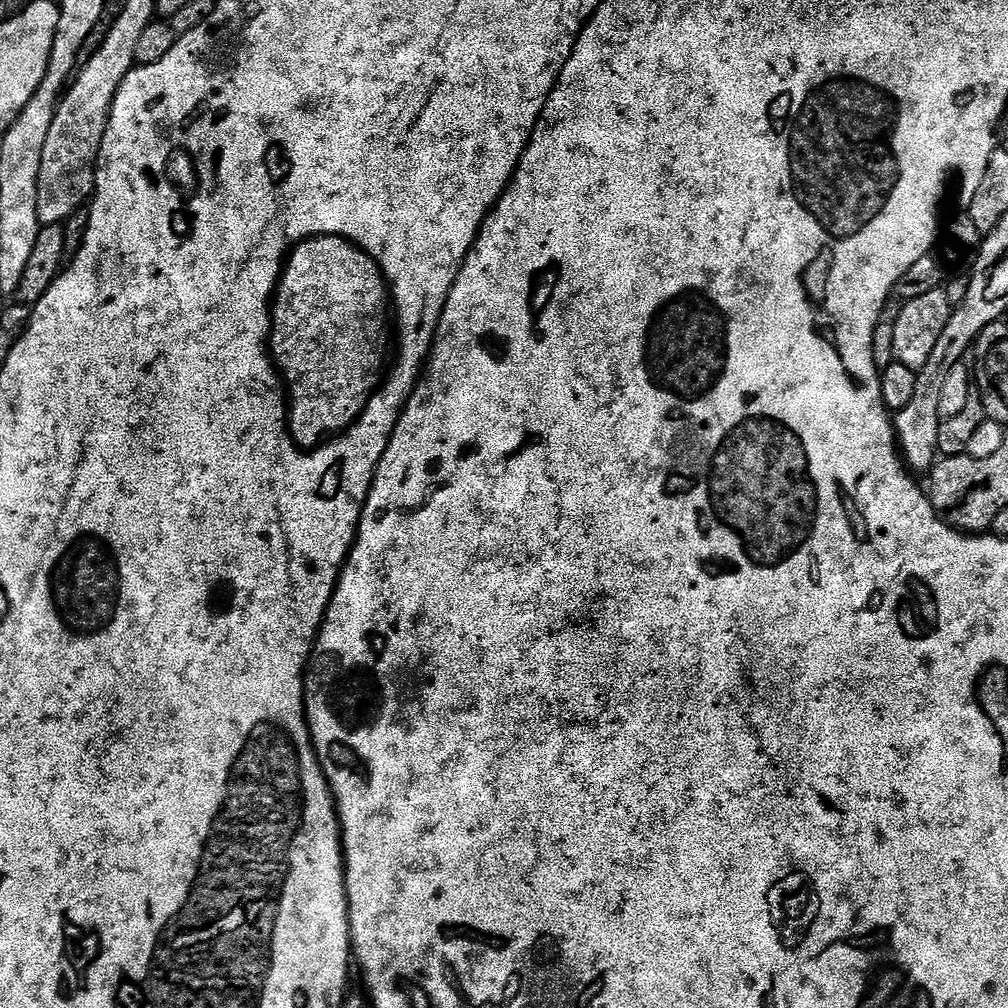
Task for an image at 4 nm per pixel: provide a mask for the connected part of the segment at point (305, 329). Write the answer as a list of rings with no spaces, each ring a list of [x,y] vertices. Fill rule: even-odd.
[[[315,236],[288,253],[270,301],[272,330],[267,345],[286,389],[288,433],[297,448],[318,448],[329,438],[346,431],[360,417],[386,368],[384,311],[389,308],[390,293],[380,267],[348,240],[340,236]]]

